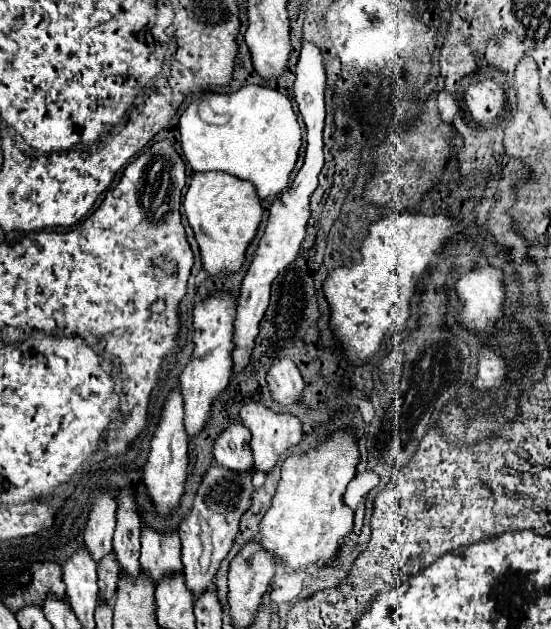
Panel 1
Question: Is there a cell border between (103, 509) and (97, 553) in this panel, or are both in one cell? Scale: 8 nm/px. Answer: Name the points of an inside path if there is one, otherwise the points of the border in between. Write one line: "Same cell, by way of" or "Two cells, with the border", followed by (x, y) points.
Same cell, by way of (96, 536)

